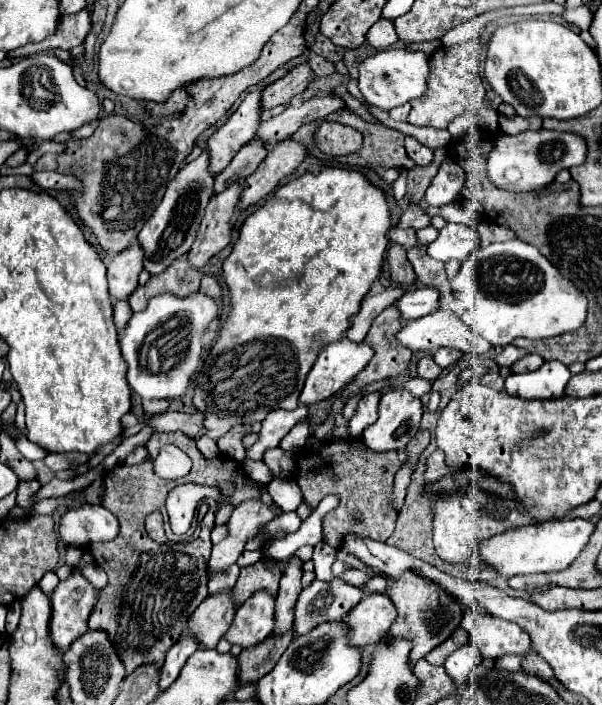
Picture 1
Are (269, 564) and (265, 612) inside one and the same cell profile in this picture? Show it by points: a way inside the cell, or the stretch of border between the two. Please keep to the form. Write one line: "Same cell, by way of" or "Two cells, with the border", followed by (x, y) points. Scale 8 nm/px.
Two cells, with the border (236, 608), (239, 608), (249, 597), (252, 597), (254, 592), (260, 591), (261, 589), (267, 589), (267, 591), (276, 594)

